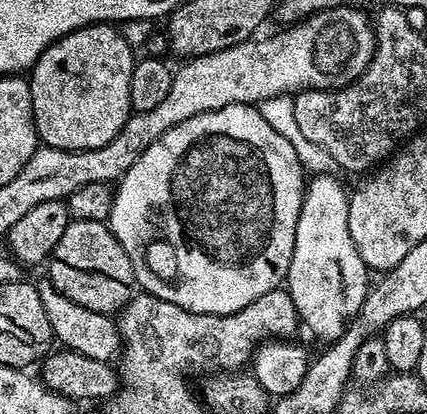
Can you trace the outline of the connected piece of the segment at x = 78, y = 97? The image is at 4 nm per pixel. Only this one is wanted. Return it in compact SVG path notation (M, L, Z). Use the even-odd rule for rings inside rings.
M112 24L84 26L81 30L62 36L57 42L51 42L30 71L32 115L37 139L43 145L59 150L97 150L110 144L110 140L114 140L114 136L118 136L126 124L129 114L133 113L130 104L132 56L134 50Z

